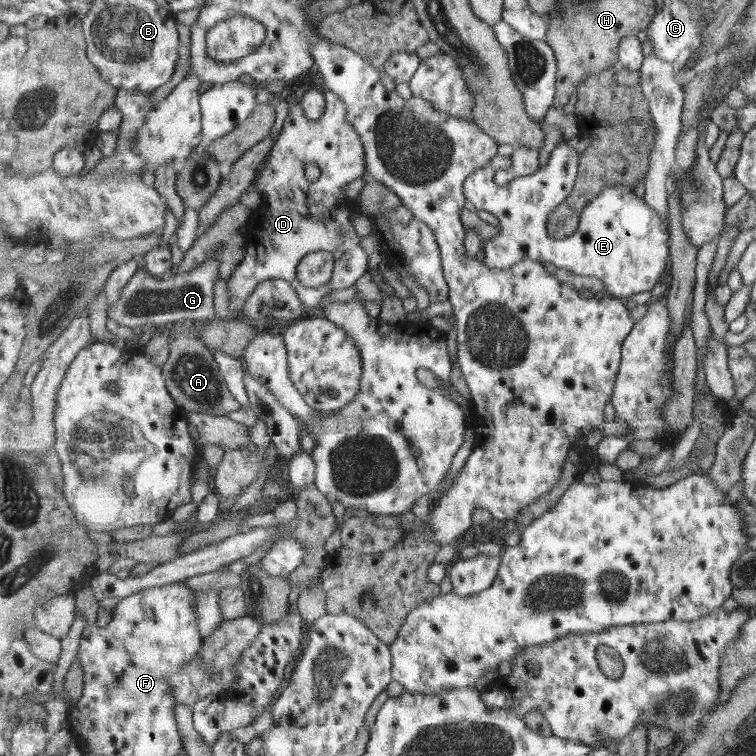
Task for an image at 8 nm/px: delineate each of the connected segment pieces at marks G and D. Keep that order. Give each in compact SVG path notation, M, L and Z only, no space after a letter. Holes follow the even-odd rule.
M217 262L203 263L195 270L185 273L176 272L166 281L151 273L138 270L137 274L127 282L128 285L123 289L122 294L112 300L107 317L131 329L145 326L145 324L161 328L167 322L216 322L218 317L213 306L213 288L217 282L219 265Z
M324 89L323 93L326 96L327 105L325 114L319 120L309 120L301 103L290 107L290 113L276 140L276 146L269 153L268 161L263 164L252 187L259 192L263 201L250 216L249 232L245 235L247 239L245 258L227 282L229 307L236 314L241 312L243 316L246 315L246 305L251 293L259 284L270 278L289 281L297 289L306 308L310 308L319 306L330 290L349 288L368 273L368 254L361 244L361 236L354 227L353 221L353 214L358 211L358 202L347 198L345 194L345 186L349 182L362 178L367 173L364 142L356 128L347 120L347 105L343 100L329 89ZM311 162L315 162L321 170L320 176L314 182L305 178L305 166ZM317 250L326 250L333 254L335 258L333 279L328 286L312 289L299 282L297 266L309 252L317 252Z

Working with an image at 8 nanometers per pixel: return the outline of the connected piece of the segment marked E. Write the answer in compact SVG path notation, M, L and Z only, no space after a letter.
M565 142L552 152L550 161L544 167L539 167L533 174L515 177L504 186L499 186L495 182L495 172L505 170L510 163L510 159L505 155L497 154L487 166L477 169L472 175L469 175L469 178L464 182L465 196L476 210L488 211L495 215L500 227L499 234L491 237L485 243L482 260L487 266L501 270L506 270L505 264L509 269L524 258L539 262L551 262L556 268L570 270L576 278L594 276L600 279L608 288L610 296L622 299L627 299L631 294L653 290L670 268L672 254L670 231L668 231L666 223L661 220L661 216L657 214L657 210L651 208L652 206L647 204L644 197L637 197L629 184L625 184L625 186L614 184L601 190L582 209L577 228L572 234L563 239L549 237L547 220L549 220L551 212L571 194L575 178L577 178L579 162L581 162L580 153Z

